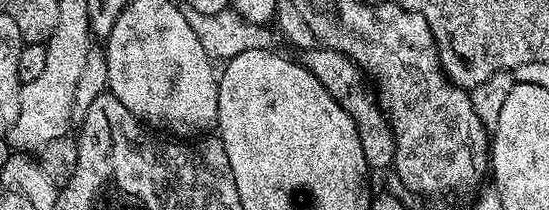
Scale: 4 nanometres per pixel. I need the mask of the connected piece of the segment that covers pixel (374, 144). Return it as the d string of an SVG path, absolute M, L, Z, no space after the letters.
M327 49L315 50L306 52L302 56L302 62L304 66L312 70L314 77L318 77L318 81L322 81L326 93L330 93L330 97L334 97L334 101L338 101L338 105L342 105L342 109L346 109L346 113L350 113L350 117L358 129L358 141L362 141L362 153L366 153L366 165L373 172L380 171L383 167L391 168L396 158L394 133L388 124L388 118L380 110L377 96L373 94L366 82L364 72L350 57L346 57L342 53Z

